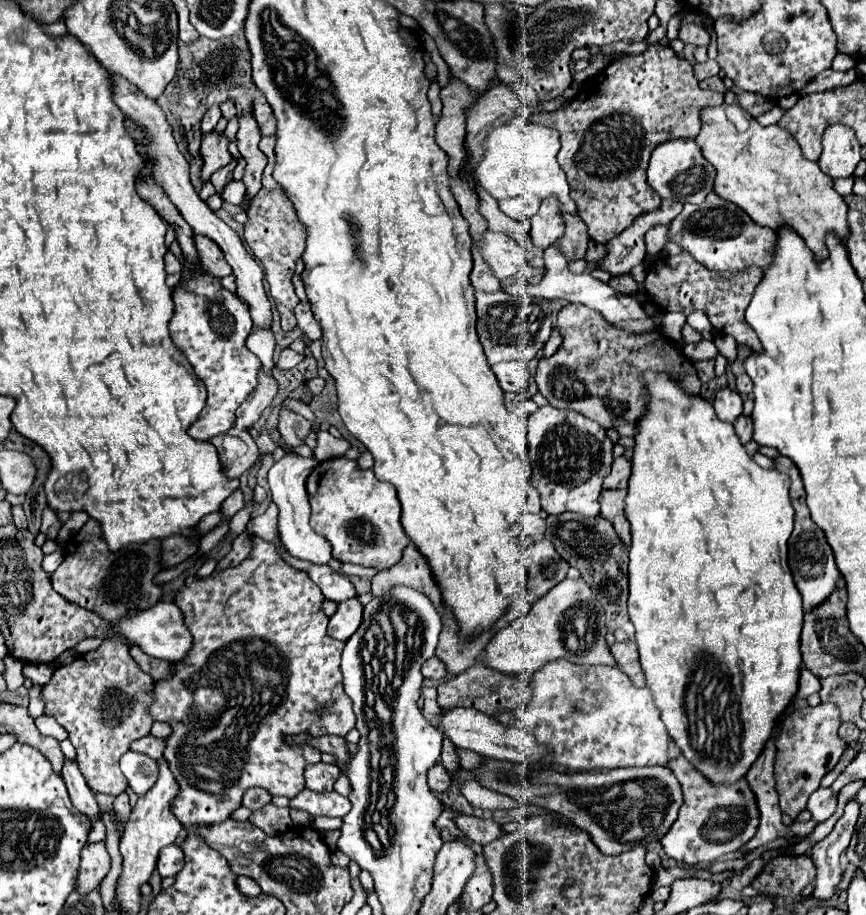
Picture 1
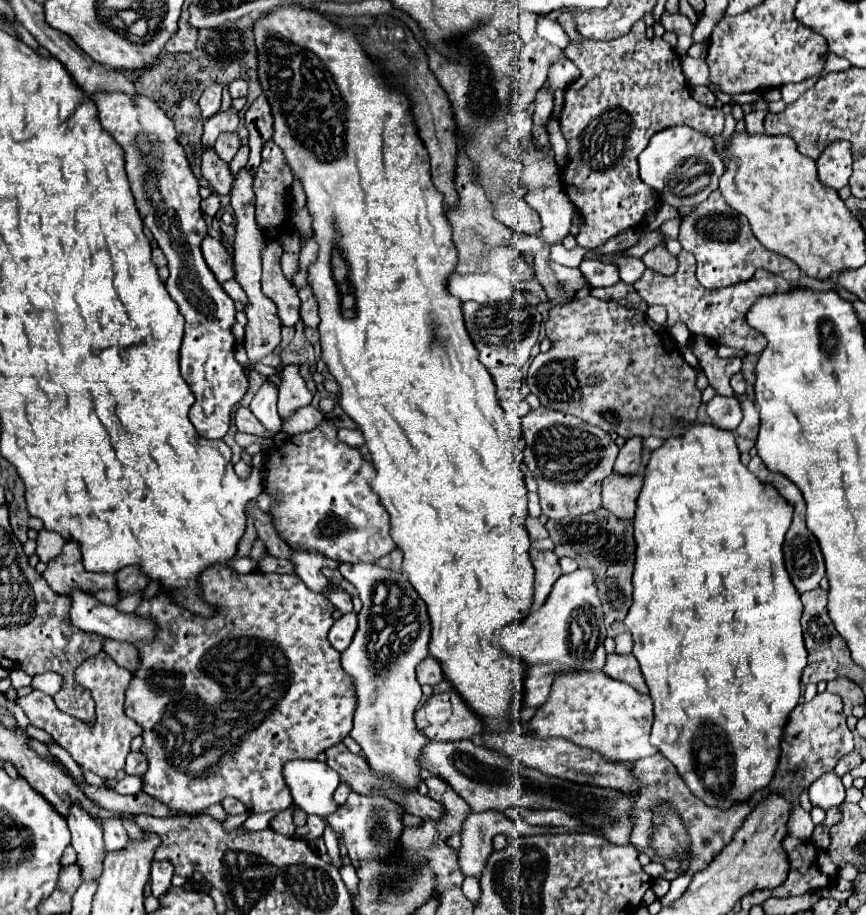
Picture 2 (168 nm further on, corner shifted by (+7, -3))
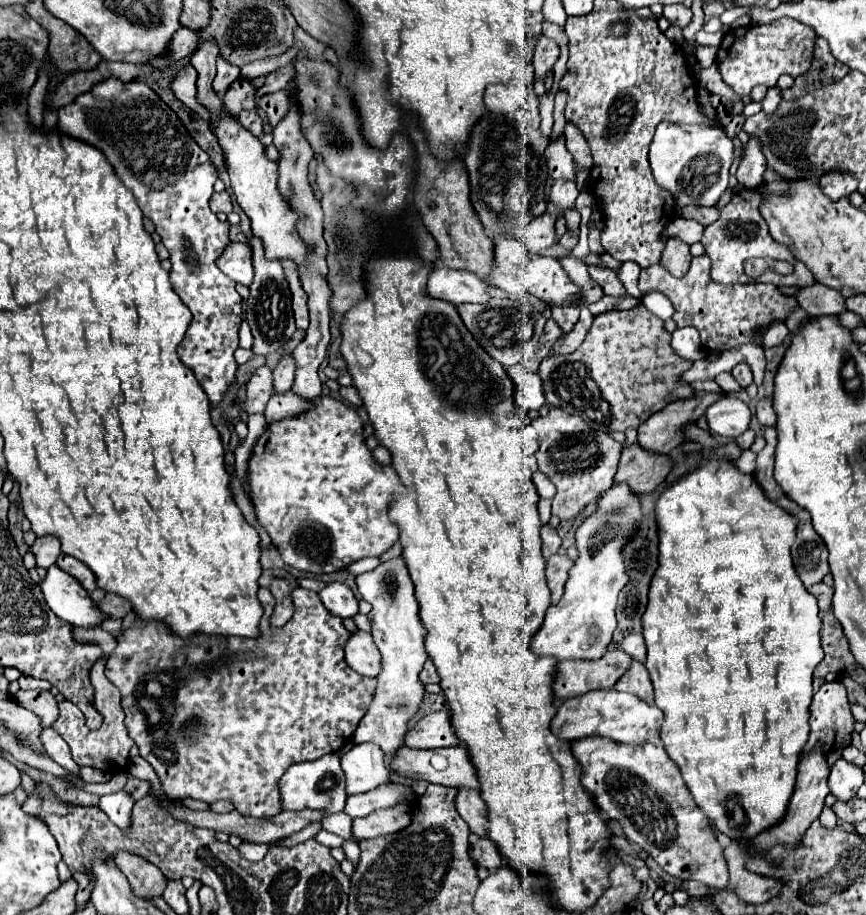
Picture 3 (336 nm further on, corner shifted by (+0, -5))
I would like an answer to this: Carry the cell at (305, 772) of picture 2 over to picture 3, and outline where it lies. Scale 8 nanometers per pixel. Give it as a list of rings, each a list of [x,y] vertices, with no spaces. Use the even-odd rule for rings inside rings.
[[[335,753],[323,755],[315,761],[307,763],[295,763],[279,781],[281,787],[281,801],[283,809],[299,811],[299,809],[313,809],[313,811],[325,811],[325,815],[335,815],[345,809],[345,777],[343,769],[339,765],[339,757]]]

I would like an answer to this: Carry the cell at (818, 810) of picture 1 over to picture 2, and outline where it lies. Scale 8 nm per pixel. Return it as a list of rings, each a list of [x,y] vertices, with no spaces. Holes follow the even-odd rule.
[[[834,771],[816,779],[810,787],[810,801],[812,801],[812,805],[822,807],[822,809],[838,807],[844,801],[842,779]]]

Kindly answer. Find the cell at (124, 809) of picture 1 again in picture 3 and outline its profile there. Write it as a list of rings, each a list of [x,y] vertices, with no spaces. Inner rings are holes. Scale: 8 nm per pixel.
[[[119,849],[119,853],[115,853],[115,865],[129,879],[131,889],[137,897],[151,899],[163,893],[167,879],[159,869],[155,869],[155,865],[151,865],[143,857]]]

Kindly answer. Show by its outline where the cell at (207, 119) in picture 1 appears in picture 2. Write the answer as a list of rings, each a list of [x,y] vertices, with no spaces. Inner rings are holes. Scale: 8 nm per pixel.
[[[212,83],[210,87],[204,89],[204,93],[198,101],[204,119],[208,119],[212,113],[220,111],[220,99],[222,99],[222,85],[220,83]]]

